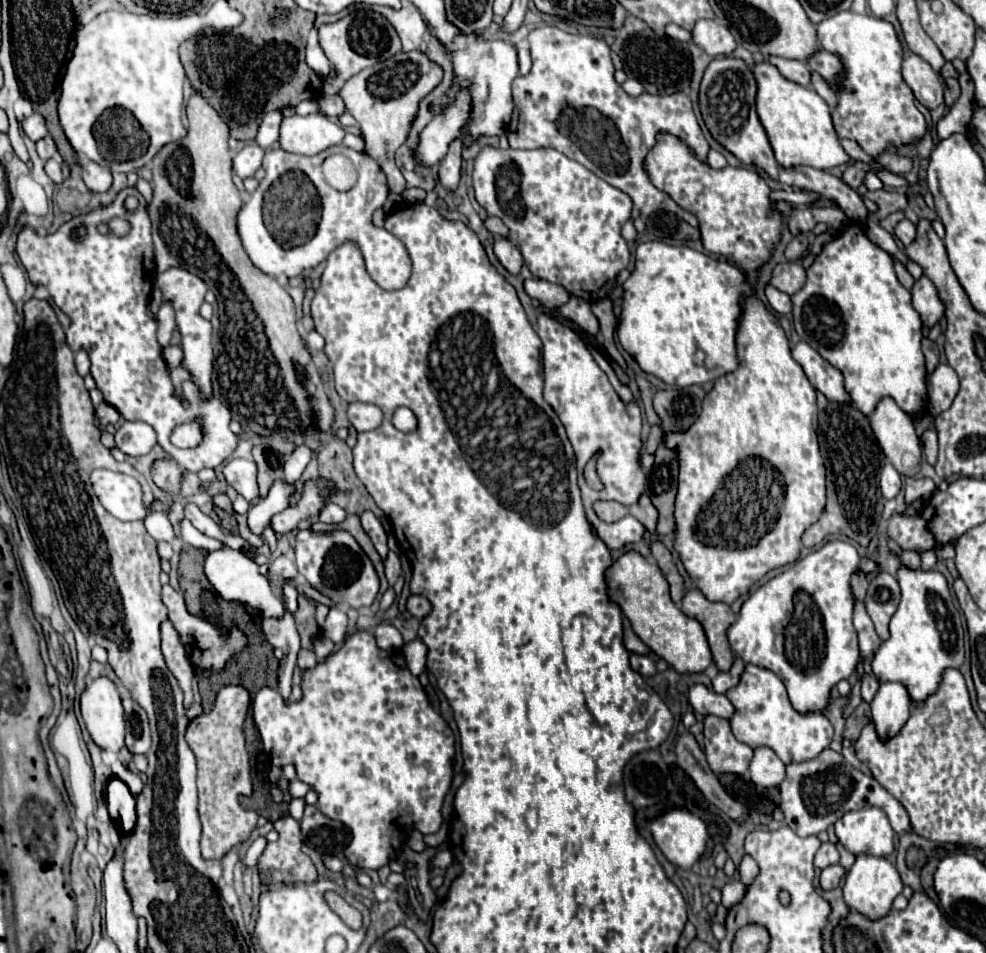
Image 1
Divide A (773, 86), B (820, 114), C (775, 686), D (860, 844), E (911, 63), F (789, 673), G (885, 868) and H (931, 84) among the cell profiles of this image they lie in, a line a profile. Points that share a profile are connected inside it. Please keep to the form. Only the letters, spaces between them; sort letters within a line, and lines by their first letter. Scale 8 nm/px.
A B
C
D
E H
F
G

